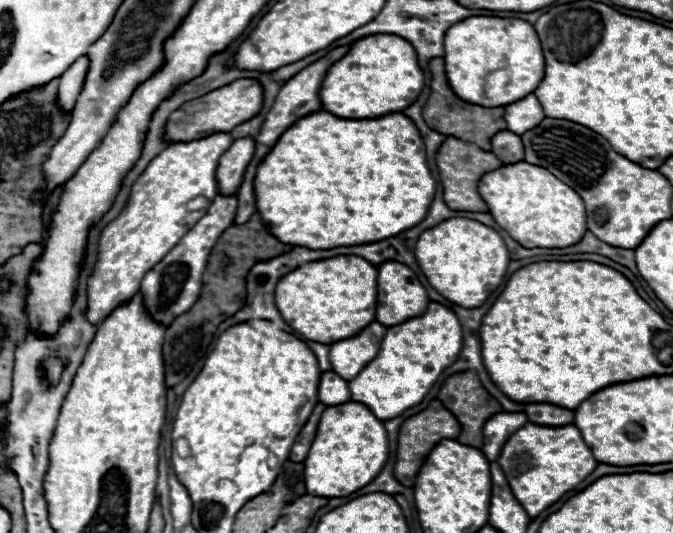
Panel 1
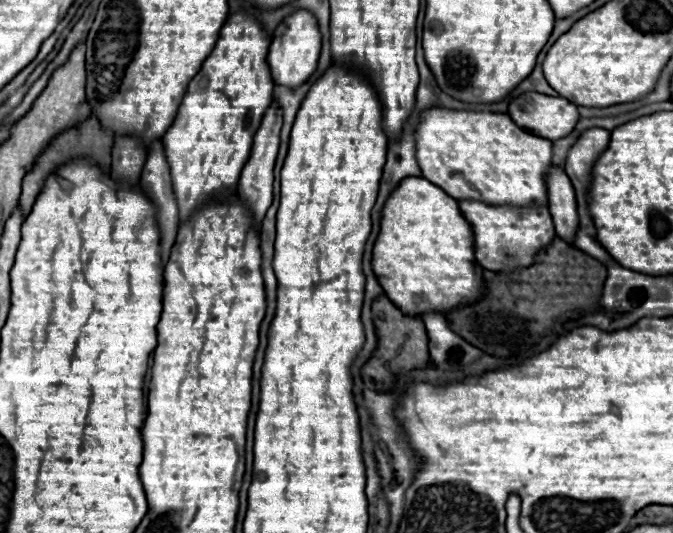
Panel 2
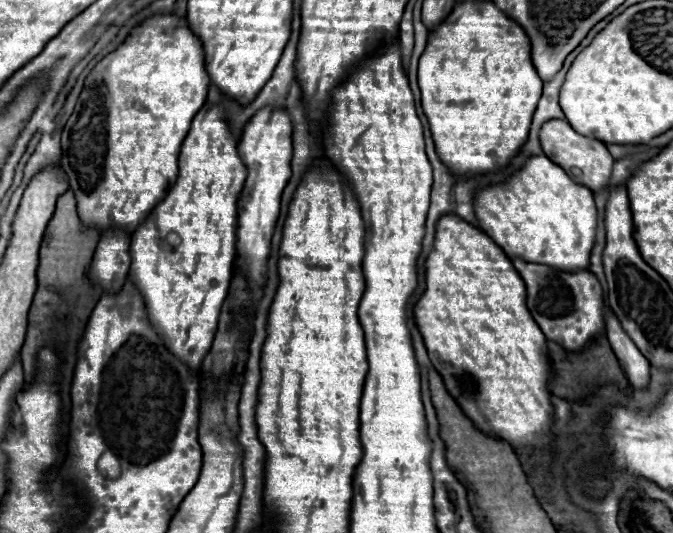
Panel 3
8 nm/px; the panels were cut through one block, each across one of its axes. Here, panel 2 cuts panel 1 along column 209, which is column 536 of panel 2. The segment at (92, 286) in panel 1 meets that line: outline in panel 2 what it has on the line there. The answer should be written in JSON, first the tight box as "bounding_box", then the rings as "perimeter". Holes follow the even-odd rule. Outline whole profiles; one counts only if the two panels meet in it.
{"bounding_box":[416,108,552,208],"perimeter":[[[446,108],[424,110],[420,114],[420,124],[416,126],[416,158],[424,178],[456,200],[476,200],[492,206],[516,208],[528,208],[538,200],[540,206],[548,206],[546,176],[552,168],[552,142],[518,128],[508,114],[456,112]]]}

